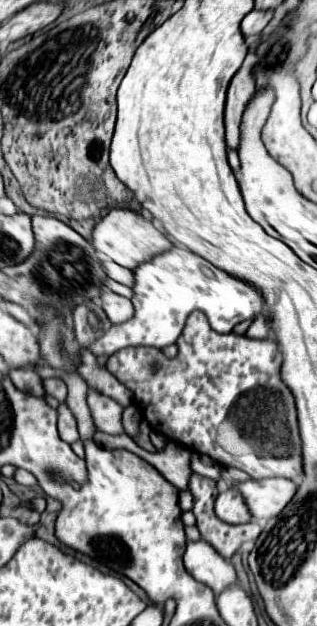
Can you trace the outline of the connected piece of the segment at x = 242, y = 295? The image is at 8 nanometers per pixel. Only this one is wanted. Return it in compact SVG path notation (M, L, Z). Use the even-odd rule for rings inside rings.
M172 247L158 257L142 263L134 269L136 283L134 283L134 317L122 325L112 325L96 343L88 349L94 355L112 355L118 349L132 347L132 345L146 345L146 347L166 347L176 343L186 317L192 311L204 311L210 327L218 333L232 333L234 325L254 319L264 311L262 293L254 289L254 285L246 285L246 281L238 281L238 277L230 277L230 273L210 265L190 249Z

